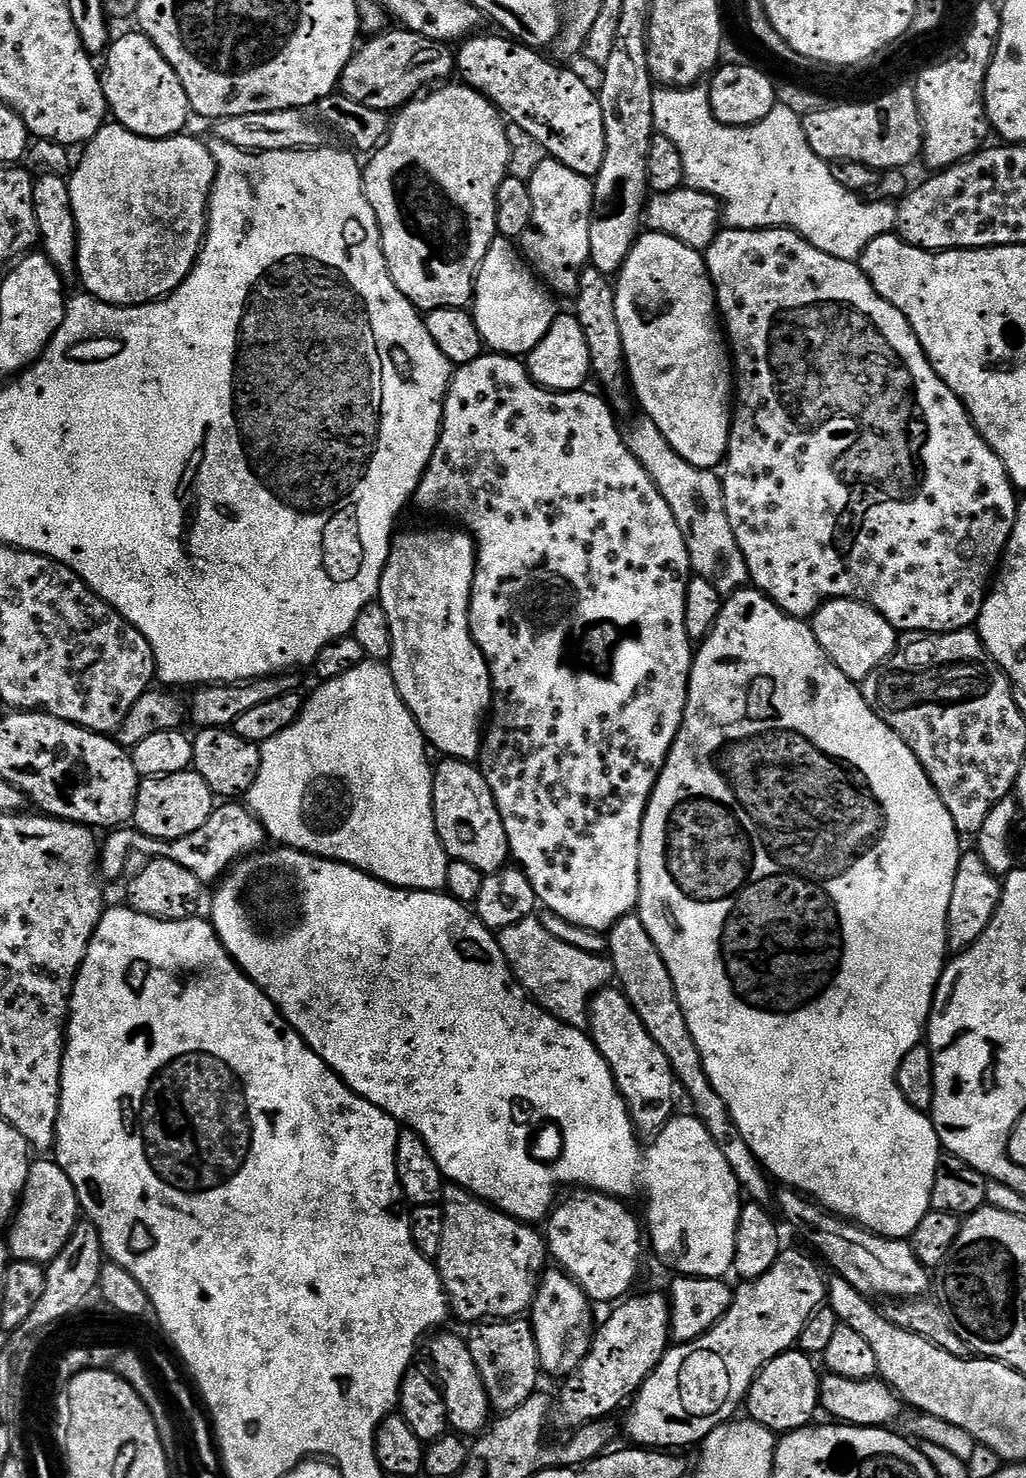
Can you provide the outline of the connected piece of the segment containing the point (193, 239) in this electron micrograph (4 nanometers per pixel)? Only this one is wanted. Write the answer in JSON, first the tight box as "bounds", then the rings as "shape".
{"bounds":[68,122,216,308],"shape":[[[108,122],[98,130],[94,139],[88,141],[83,149],[84,157],[71,169],[68,185],[76,219],[76,272],[84,283],[83,291],[93,296],[95,300],[100,300],[103,304],[115,304],[117,308],[134,308],[138,304],[150,304],[154,300],[165,299],[188,277],[190,270],[196,265],[196,260],[200,257],[200,247],[204,244],[204,236],[208,232],[208,203],[216,181],[216,163],[212,157],[211,147],[188,135],[151,140],[126,130],[121,124]]]}

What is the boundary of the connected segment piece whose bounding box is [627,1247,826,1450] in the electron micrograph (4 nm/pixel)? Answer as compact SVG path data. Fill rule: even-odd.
M785 1247L783 1251L781 1251L778 1259L774 1262L774 1266L770 1266L770 1270L766 1270L766 1274L762 1274L756 1280L749 1280L741 1283L739 1285L741 1288L737 1287L735 1289L730 1310L708 1331L707 1334L699 1336L696 1340L691 1340L689 1344L676 1344L675 1346L669 1347L668 1351L664 1353L660 1365L652 1371L650 1378L646 1378L646 1382L641 1386L640 1391L635 1393L634 1399L627 1409L627 1412L629 1411L628 1436L632 1439L629 1441L631 1441L633 1445L643 1446L649 1450L684 1450L680 1448L686 1447L687 1444L693 1444L693 1446L699 1445L716 1429L716 1427L718 1427L719 1424L726 1424L737 1415L736 1407L738 1407L739 1404L741 1407L741 1405L745 1403L750 1386L754 1382L754 1378L757 1374L759 1374L776 1356L780 1356L783 1352L789 1351L789 1349L799 1341L800 1335L802 1334L802 1326L806 1326L806 1318L810 1318L810 1314L814 1314L814 1310L825 1303L825 1269L821 1267L811 1255L809 1256L810 1257L804 1252L799 1252L796 1248Z

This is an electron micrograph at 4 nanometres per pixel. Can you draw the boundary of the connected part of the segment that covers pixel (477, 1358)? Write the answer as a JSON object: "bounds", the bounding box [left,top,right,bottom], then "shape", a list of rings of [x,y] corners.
{"bounds":[467,1319,542,1413],"shape":[[[527,1319],[486,1320],[471,1325],[467,1331],[468,1349],[474,1358],[474,1366],[478,1366],[478,1374],[482,1374],[482,1386],[486,1386],[488,1401],[497,1413],[518,1410],[522,1402],[537,1395],[536,1383],[542,1377],[542,1369],[534,1330]]]}

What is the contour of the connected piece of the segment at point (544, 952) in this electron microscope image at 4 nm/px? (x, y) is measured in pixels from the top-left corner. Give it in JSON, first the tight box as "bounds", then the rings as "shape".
{"bounds":[498,915,616,1029],"shape":[[[535,915],[499,929],[498,939],[513,976],[528,991],[529,996],[562,1023],[587,1029],[593,996],[600,989],[609,987],[616,975],[611,959],[578,950],[578,946],[570,946],[562,942],[562,938],[554,938],[543,919]]]}

